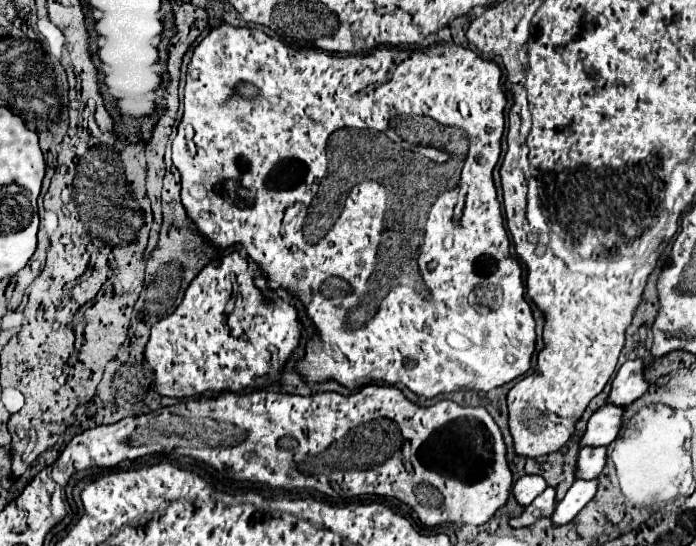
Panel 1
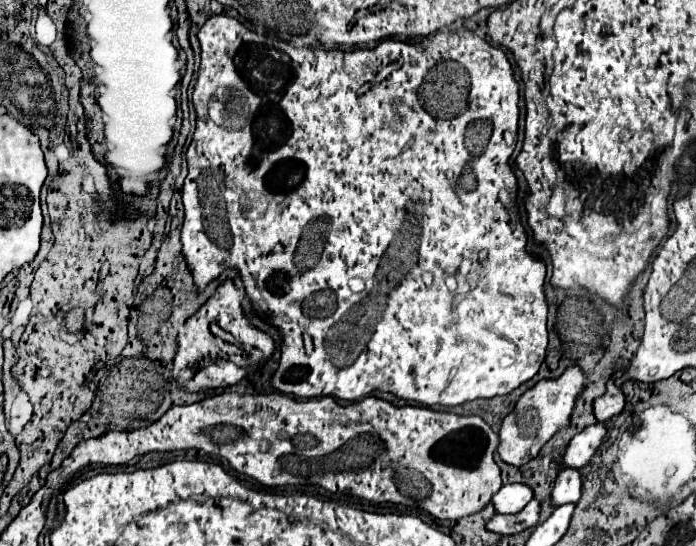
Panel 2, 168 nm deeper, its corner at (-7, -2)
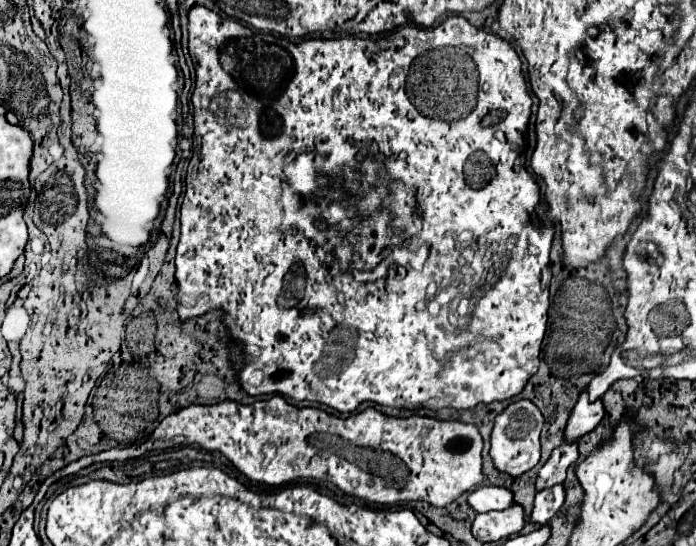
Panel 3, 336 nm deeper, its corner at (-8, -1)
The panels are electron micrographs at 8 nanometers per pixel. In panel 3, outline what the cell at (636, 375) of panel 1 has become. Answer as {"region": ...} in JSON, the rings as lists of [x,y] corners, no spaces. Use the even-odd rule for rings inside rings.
{"region":[[[580,393],[576,407],[572,409],[570,421],[566,425],[566,441],[578,441],[582,435],[590,433],[606,415],[602,399],[590,401],[588,393]]]}

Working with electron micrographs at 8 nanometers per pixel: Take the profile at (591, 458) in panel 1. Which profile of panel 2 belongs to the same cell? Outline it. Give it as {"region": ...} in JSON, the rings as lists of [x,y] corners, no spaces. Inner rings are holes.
{"region":[[[561,470],[551,490],[551,506],[575,504],[581,496],[581,474],[579,470]]]}

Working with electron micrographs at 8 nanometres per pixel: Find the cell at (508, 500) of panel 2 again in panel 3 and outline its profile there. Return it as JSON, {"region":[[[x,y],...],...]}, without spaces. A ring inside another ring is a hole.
{"region":[[[478,487],[468,497],[470,507],[476,509],[476,513],[488,513],[488,511],[504,511],[514,505],[514,493],[506,487]]]}

